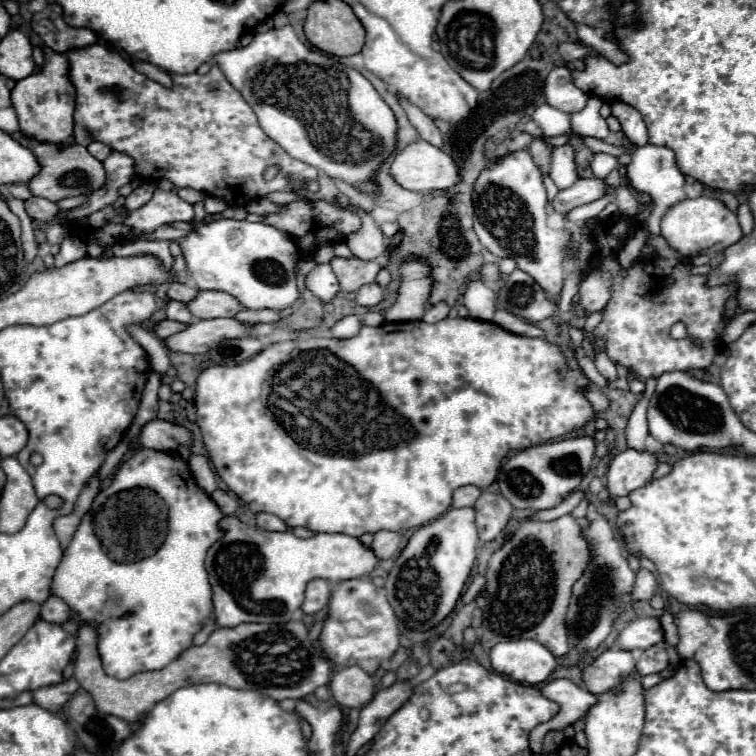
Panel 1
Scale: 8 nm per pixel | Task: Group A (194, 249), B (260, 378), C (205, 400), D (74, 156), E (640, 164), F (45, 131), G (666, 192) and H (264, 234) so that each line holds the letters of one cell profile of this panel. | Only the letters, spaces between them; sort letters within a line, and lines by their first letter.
A H
B C
D
E G
F

